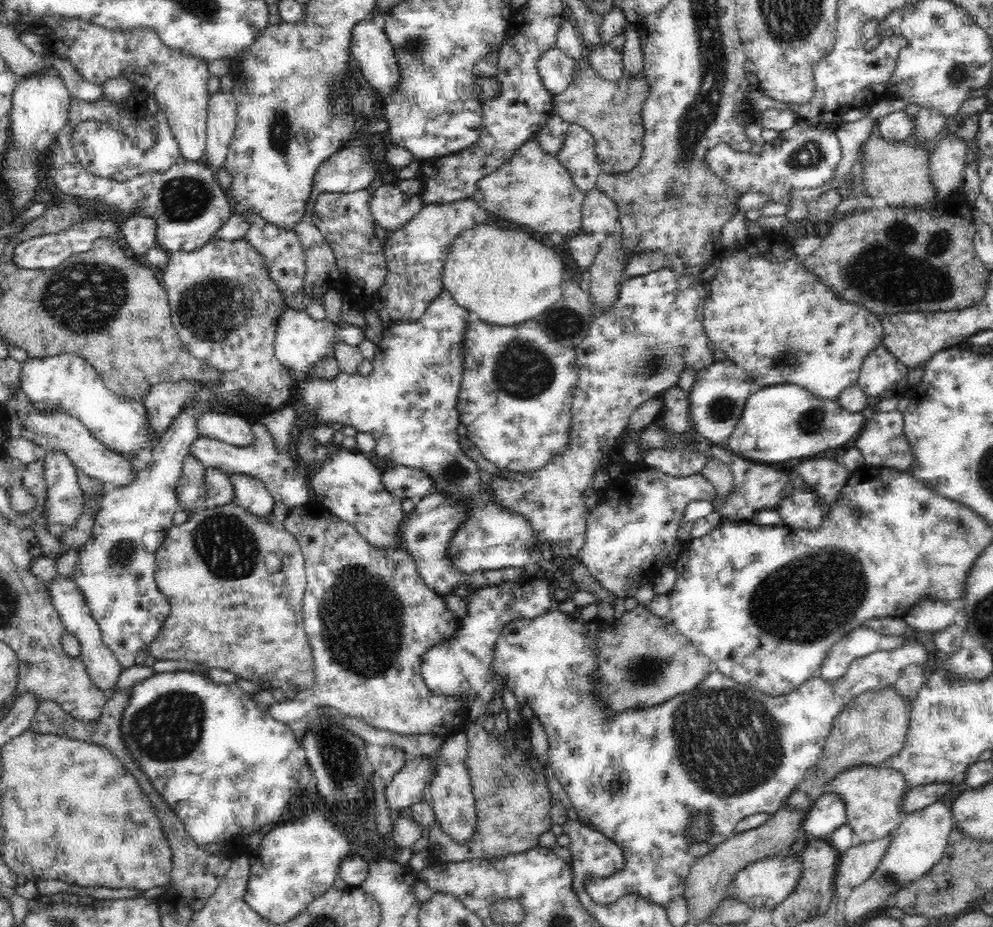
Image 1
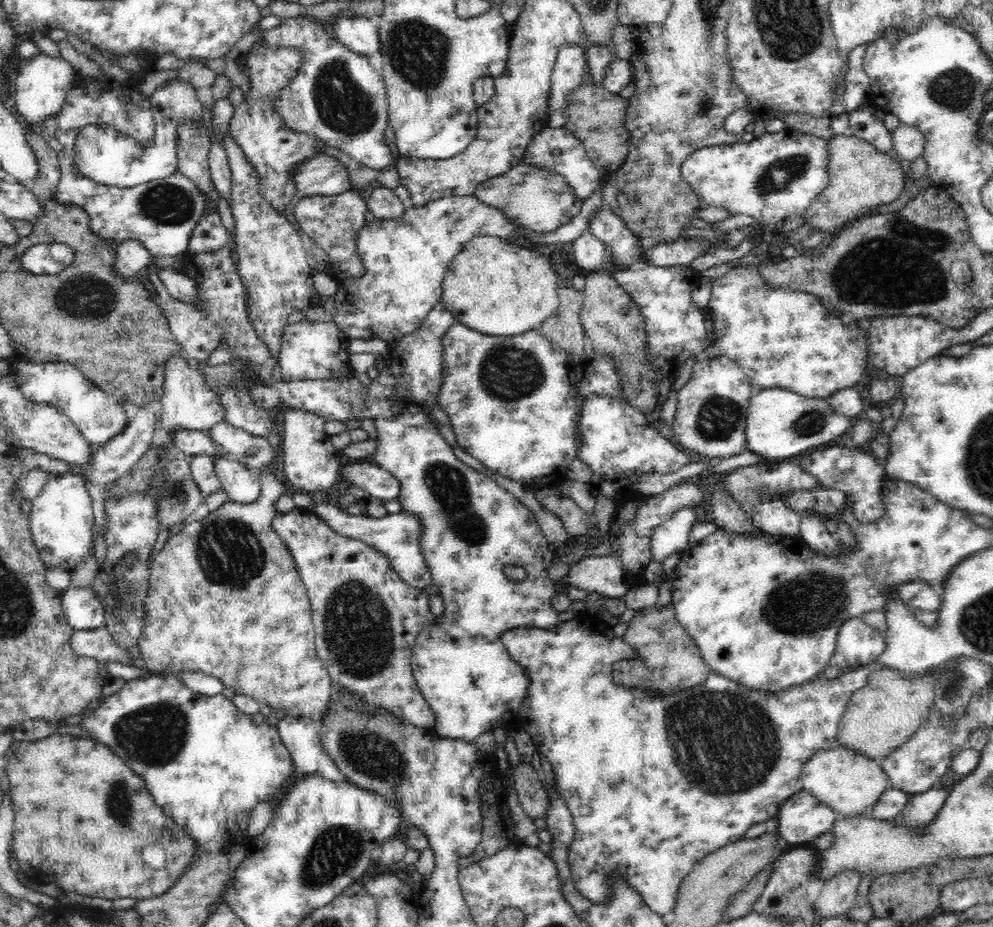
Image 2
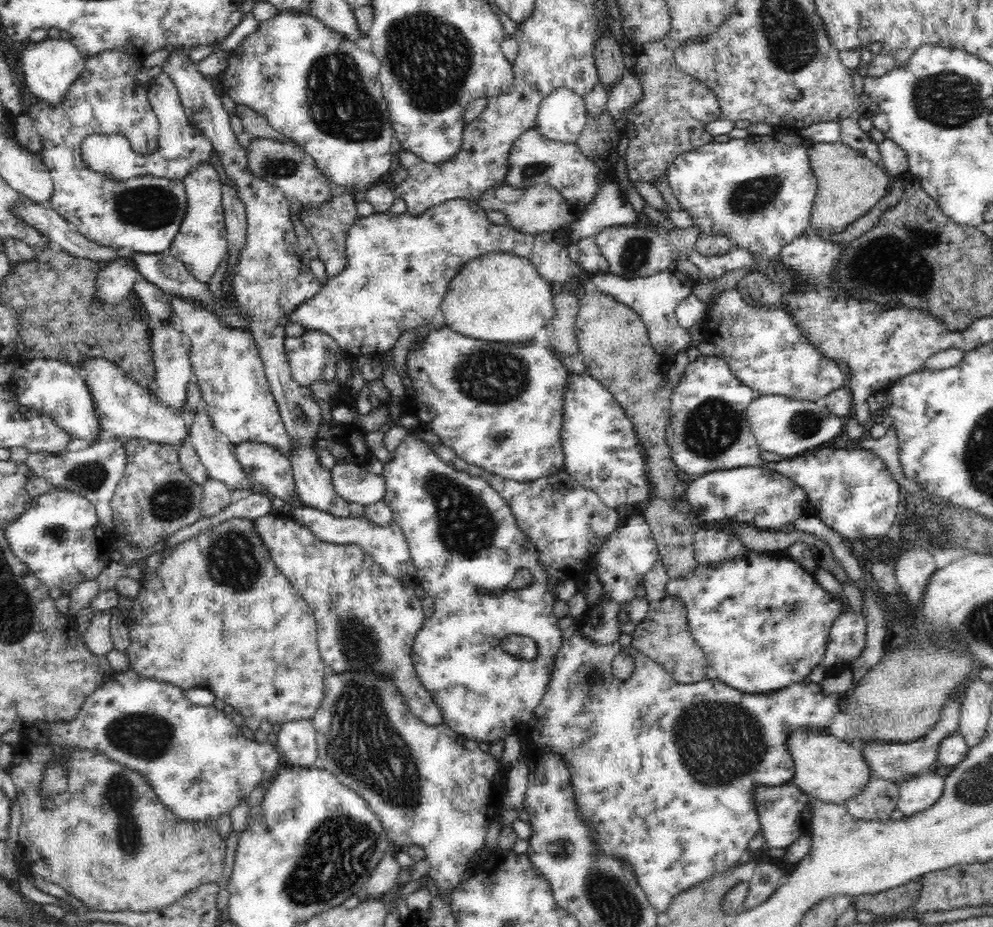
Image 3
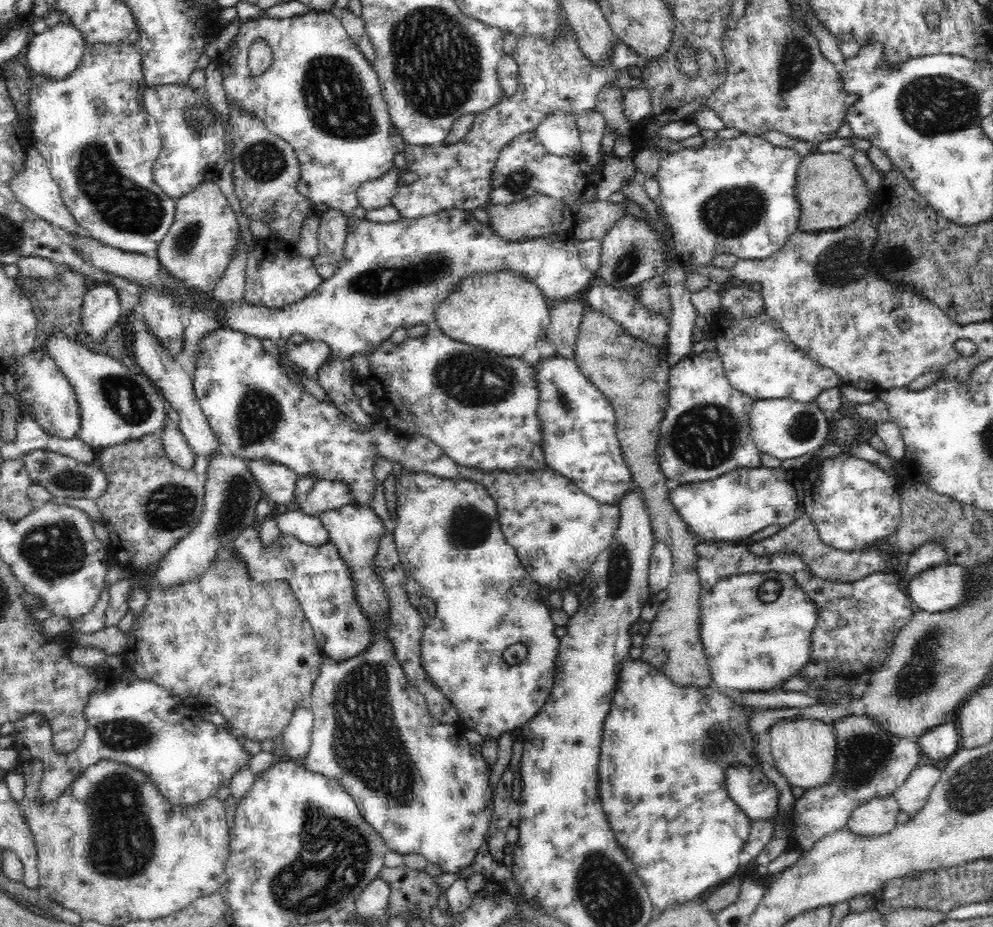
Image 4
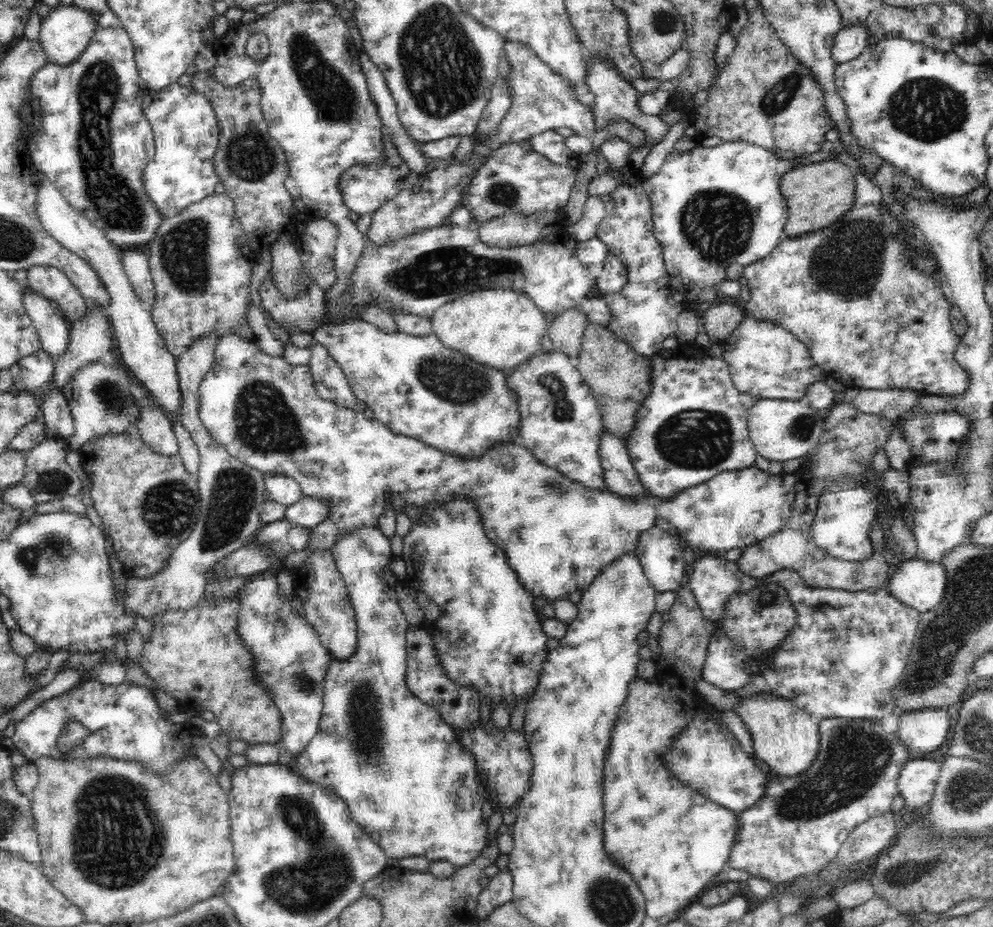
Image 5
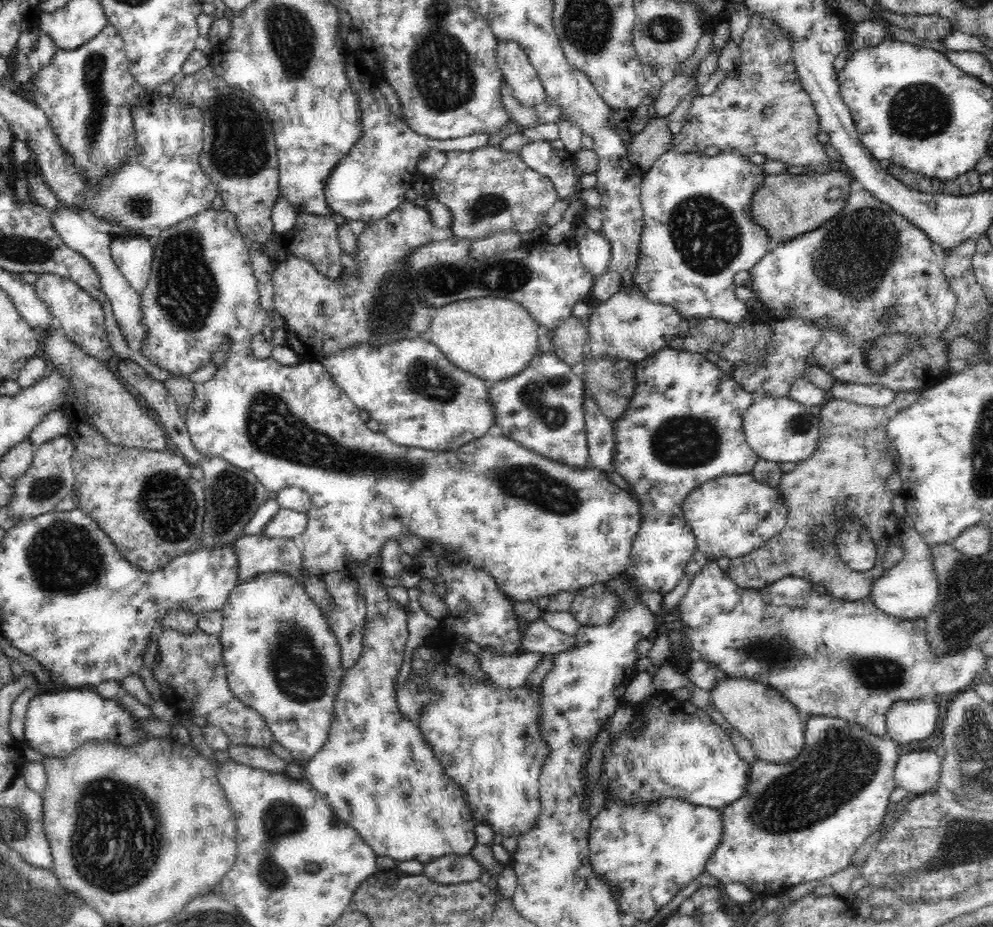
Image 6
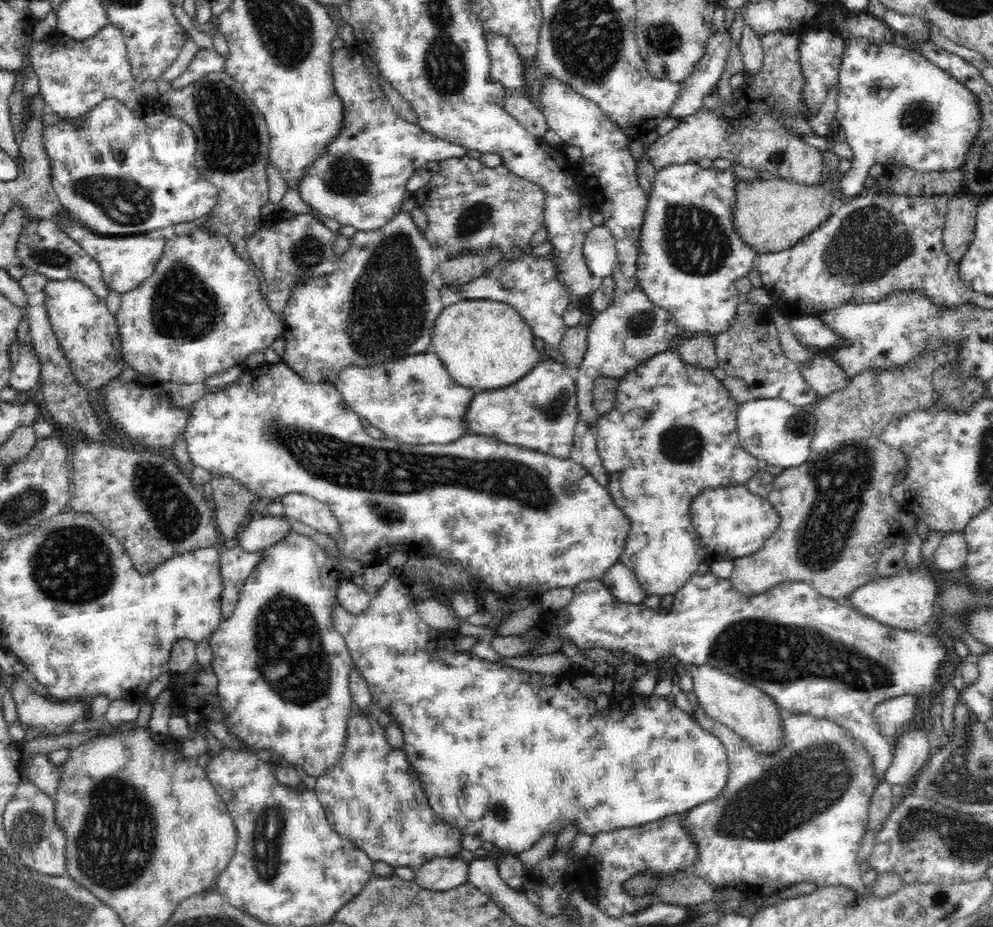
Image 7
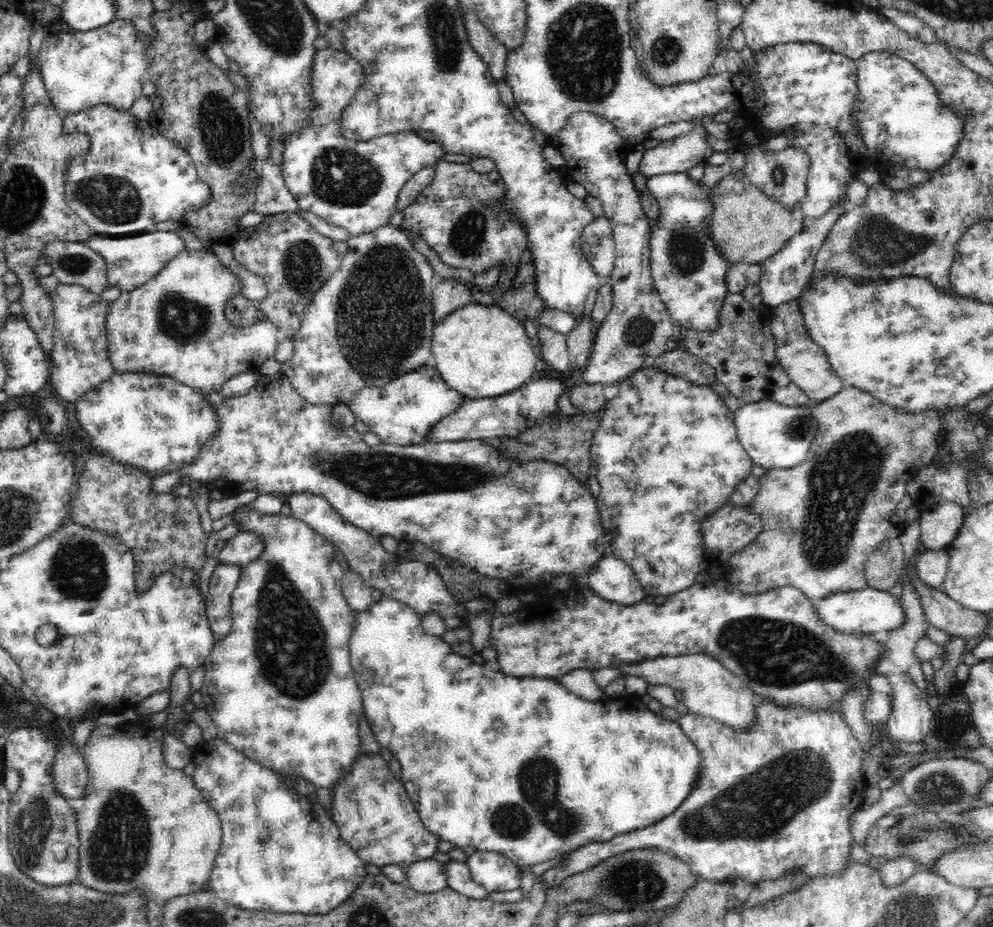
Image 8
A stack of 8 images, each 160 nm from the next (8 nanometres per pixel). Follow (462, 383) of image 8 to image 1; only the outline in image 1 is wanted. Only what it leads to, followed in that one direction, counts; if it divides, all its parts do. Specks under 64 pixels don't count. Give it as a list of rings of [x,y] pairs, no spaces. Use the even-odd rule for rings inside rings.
[[[482,224],[462,230],[458,238],[452,242],[446,254],[442,282],[458,306],[462,306],[472,314],[473,319],[495,324],[496,326],[516,326],[528,320],[537,320],[555,302],[562,298],[564,262],[562,258],[542,241],[526,236],[518,230],[506,230]]]

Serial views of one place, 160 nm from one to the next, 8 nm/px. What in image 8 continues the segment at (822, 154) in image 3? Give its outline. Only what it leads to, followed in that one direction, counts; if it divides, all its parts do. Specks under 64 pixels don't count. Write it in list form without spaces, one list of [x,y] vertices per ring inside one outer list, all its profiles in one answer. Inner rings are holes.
[[[735,169],[725,177],[711,189],[714,210],[707,218],[707,233],[714,238],[717,250],[732,265],[738,262],[761,263],[782,250],[795,234],[807,228],[801,202],[796,206],[784,206],[778,198],[772,198],[754,187],[742,169]]]

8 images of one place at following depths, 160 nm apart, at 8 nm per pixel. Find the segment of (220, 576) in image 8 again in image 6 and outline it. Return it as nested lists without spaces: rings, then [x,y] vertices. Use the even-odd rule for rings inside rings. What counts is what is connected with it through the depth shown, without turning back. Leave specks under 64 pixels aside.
[[[266,534],[244,535],[232,543],[239,559],[238,582],[265,572],[301,577],[302,552],[292,538],[268,538]]]

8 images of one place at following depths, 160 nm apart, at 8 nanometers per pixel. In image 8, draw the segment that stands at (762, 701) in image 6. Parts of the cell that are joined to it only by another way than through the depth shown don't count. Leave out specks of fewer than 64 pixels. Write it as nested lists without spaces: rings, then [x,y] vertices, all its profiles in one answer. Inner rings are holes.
[[[690,653],[684,656],[656,658],[652,661],[614,667],[624,675],[640,676],[648,685],[663,684],[672,690],[680,690],[687,710],[692,714],[710,717],[734,729],[747,732],[755,725],[758,697],[733,672],[720,665],[708,653]]]

